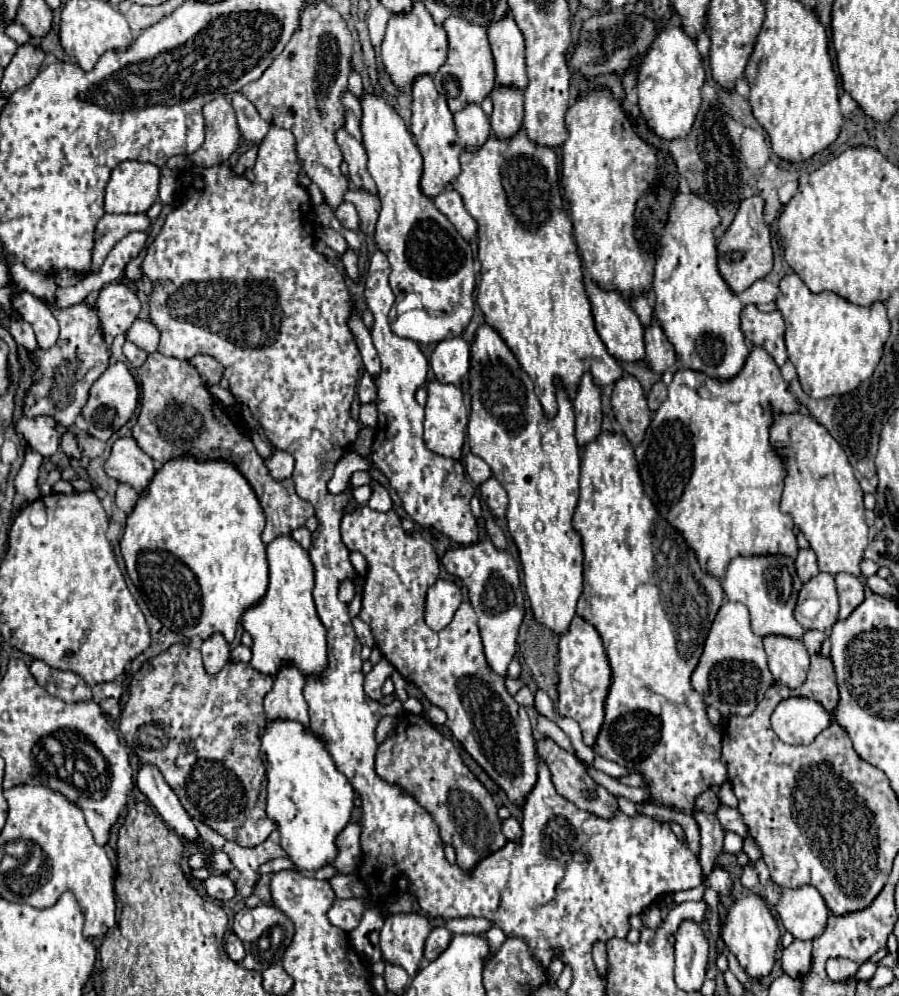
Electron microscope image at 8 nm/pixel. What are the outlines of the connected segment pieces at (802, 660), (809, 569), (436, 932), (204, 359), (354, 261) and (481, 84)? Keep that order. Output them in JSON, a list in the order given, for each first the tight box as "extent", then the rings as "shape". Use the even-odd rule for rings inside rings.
[{"extent":[764,636,808,688],"shape":[[[764,636],[764,648],[768,654],[768,668],[776,682],[790,688],[798,688],[808,674],[808,652],[802,640],[788,636]]]},{"extent":[796,550,818,582],"shape":[[[800,550],[796,556],[796,572],[802,582],[808,582],[812,576],[818,574],[818,560],[812,550]]]},{"extent":[424,926,452,962],"shape":[[[438,926],[430,932],[430,936],[426,938],[426,948],[424,948],[424,960],[426,962],[432,962],[436,960],[444,950],[446,946],[450,944],[450,938],[452,938],[452,932],[446,928],[446,926]]]},{"extent":[190,356,224,386],"shape":[[[194,356],[194,358],[190,360],[190,364],[196,366],[196,370],[200,372],[202,380],[204,380],[208,386],[218,384],[220,378],[224,376],[224,366],[222,366],[216,358],[212,358],[212,356]]]},{"extent":[342,248,360,282],"shape":[[[348,248],[348,252],[342,256],[342,262],[344,262],[344,268],[346,268],[346,274],[354,280],[354,282],[358,282],[360,280],[360,272],[358,272],[358,258],[356,258],[356,254]]]},{"extent":[434,16,496,112],"shape":[[[450,16],[444,20],[444,30],[448,34],[448,60],[434,76],[434,84],[440,96],[448,102],[452,112],[462,110],[466,104],[480,104],[490,90],[496,86],[494,74],[494,58],[488,42],[486,28],[474,26],[470,20],[460,16]]]}]

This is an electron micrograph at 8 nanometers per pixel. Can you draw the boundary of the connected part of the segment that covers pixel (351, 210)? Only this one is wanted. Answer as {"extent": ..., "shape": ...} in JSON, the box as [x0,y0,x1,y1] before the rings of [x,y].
{"extent":[336,202,358,232],"shape":[[[342,202],[338,208],[336,208],[336,218],[340,220],[340,224],[352,232],[358,232],[358,214],[356,214],[356,208],[354,204],[350,202]]]}

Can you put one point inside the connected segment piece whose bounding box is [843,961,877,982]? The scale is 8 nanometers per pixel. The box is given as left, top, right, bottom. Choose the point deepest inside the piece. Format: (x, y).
(866, 971)

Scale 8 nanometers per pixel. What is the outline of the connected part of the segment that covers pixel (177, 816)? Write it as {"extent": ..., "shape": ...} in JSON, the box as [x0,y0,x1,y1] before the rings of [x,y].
{"extent":[136,762,198,842],"shape":[[[144,762],[138,764],[136,784],[170,828],[174,828],[188,842],[196,842],[198,832],[194,828],[192,818],[186,814],[178,796],[170,790],[170,786],[166,784],[166,780],[162,778],[160,770],[154,764],[144,764]]]}

